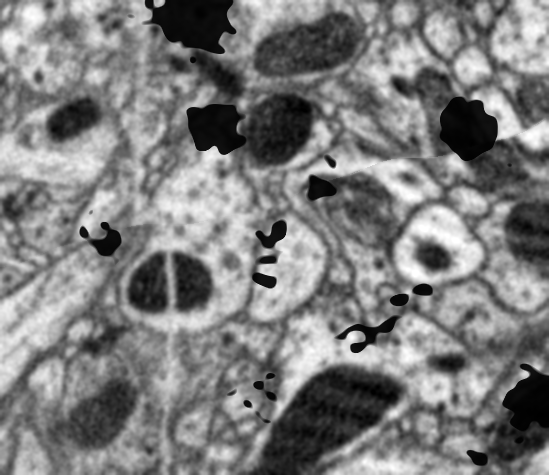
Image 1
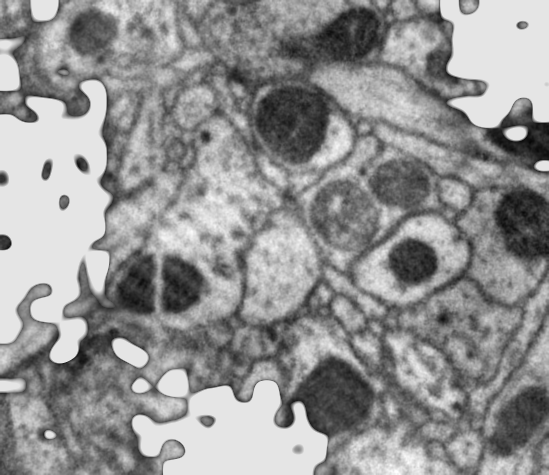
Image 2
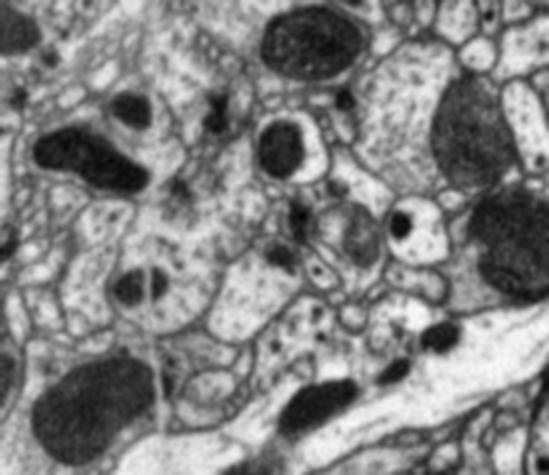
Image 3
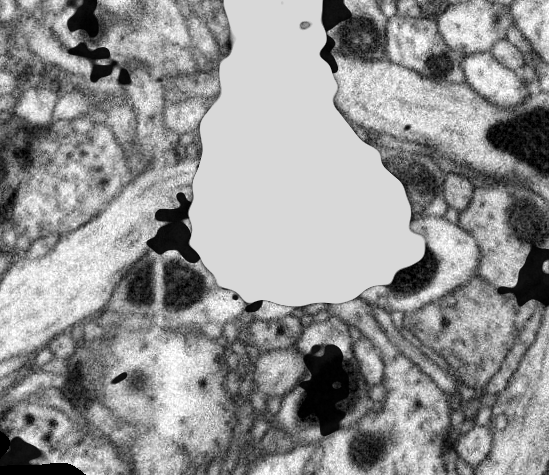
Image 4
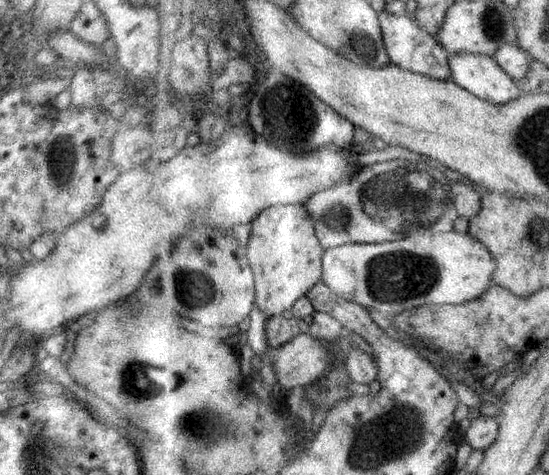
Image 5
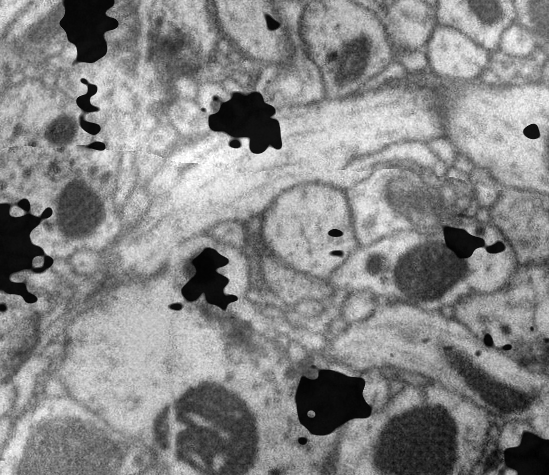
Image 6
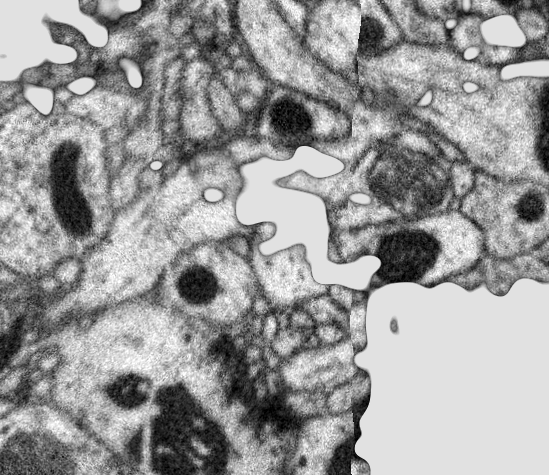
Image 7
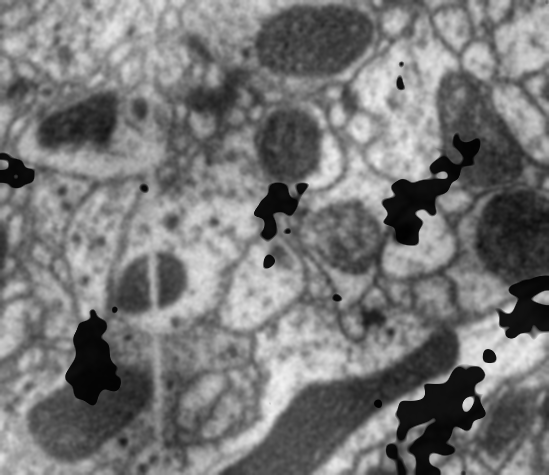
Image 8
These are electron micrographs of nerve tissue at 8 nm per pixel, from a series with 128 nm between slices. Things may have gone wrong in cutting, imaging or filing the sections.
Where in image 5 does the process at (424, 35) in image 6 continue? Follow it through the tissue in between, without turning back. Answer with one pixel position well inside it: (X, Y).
(433, 5)

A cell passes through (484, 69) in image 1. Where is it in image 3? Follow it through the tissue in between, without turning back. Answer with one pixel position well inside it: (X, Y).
(480, 54)

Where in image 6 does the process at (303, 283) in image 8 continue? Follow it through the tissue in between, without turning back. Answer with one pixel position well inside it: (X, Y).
(311, 228)

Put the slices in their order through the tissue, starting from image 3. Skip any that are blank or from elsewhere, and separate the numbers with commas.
3, 8, 1, 2, 4, 5, 7, 6

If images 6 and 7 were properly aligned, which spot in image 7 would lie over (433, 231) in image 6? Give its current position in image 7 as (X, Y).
(416, 218)

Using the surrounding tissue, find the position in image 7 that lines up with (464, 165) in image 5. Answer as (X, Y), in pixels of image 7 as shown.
(459, 144)

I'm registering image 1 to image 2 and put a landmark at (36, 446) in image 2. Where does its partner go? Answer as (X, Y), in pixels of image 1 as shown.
(54, 453)

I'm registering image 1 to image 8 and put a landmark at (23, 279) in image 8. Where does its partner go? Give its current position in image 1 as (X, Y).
(36, 271)

